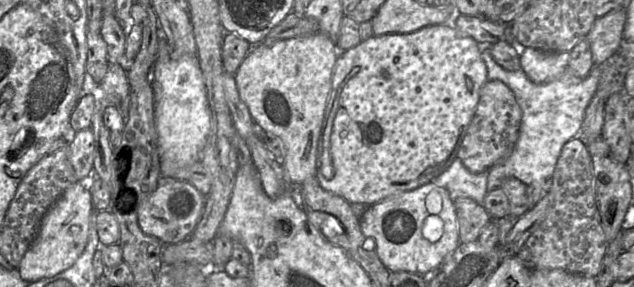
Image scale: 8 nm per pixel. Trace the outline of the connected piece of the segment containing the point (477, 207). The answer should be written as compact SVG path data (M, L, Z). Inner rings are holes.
M467 197L454 199L460 243L477 241L481 230L492 218L483 205Z

